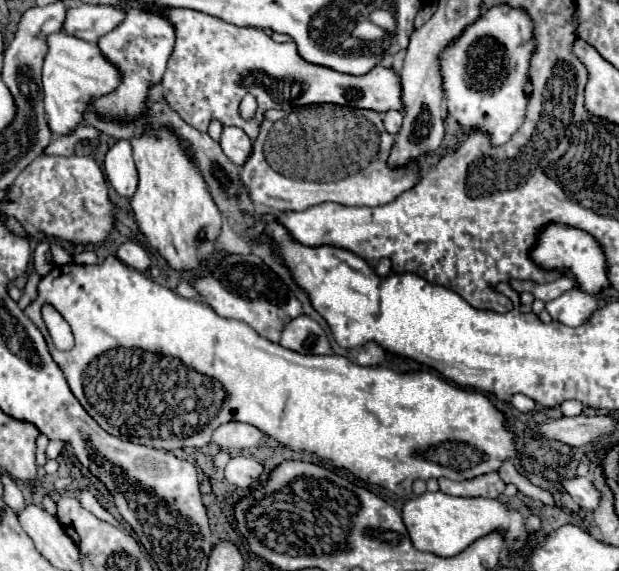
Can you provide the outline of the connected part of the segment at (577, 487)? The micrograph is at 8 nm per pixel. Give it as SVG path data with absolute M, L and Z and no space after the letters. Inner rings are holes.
M566 478L562 486L582 510L594 512L600 506L600 492L588 478Z

